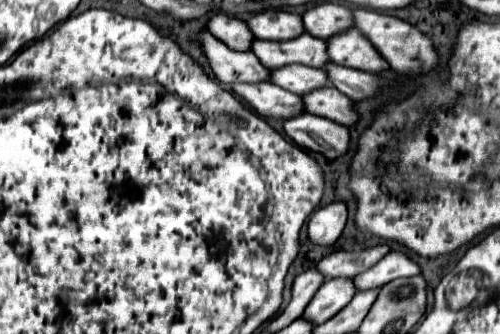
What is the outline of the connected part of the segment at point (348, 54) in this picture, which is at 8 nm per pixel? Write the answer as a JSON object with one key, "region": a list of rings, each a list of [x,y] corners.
{"region":[[[357,28],[337,34],[327,42],[329,42],[329,56],[333,64],[371,72],[371,74],[389,70],[387,60],[381,54],[377,54],[373,44]]]}

